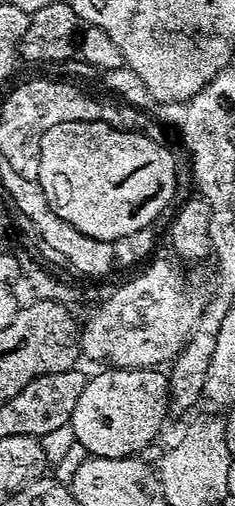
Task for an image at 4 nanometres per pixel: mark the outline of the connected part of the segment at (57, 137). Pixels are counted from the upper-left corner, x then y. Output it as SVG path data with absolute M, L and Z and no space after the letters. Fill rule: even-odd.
M65 122L64 124L56 124L56 128L48 128L48 132L44 132L40 144L40 172L36 181L40 187L41 197L49 203L55 213L61 215L66 221L73 223L87 237L94 237L102 241L114 241L137 230L153 227L155 225L153 222L161 216L162 209L173 200L174 189L177 191L180 186L180 179L174 167L174 154L171 151L166 151L161 146L162 144L161 141L150 138L147 134L136 130L122 130L117 126L110 126L107 122Z

